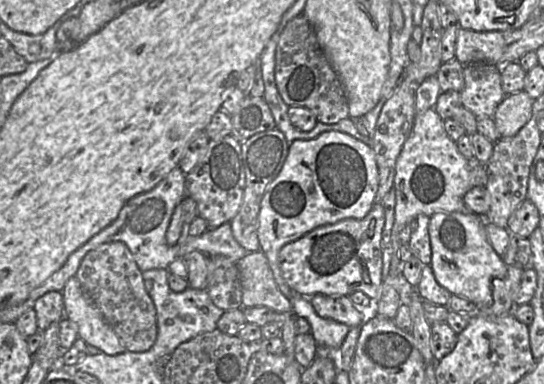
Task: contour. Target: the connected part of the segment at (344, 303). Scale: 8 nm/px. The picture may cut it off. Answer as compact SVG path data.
M314 295L309 300L316 314L323 319L337 321L350 329L361 326L365 321L364 316L352 305L349 296Z

